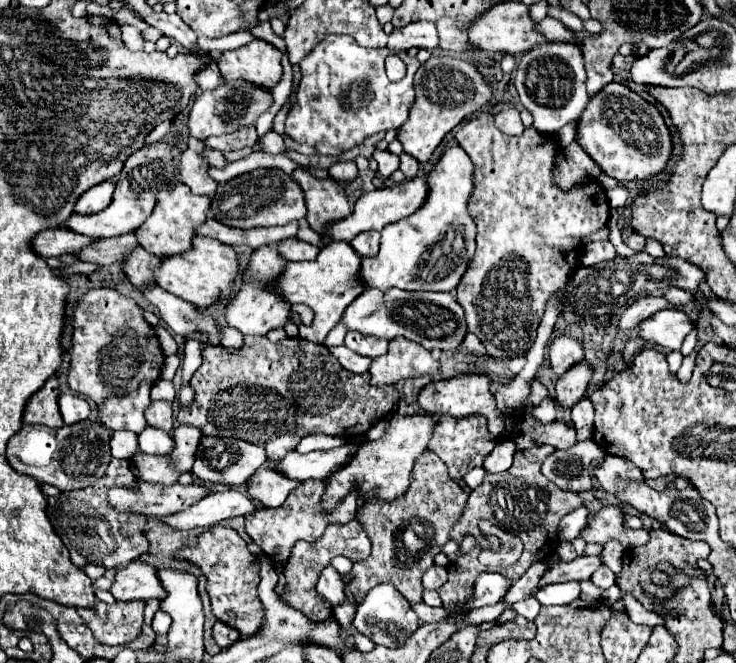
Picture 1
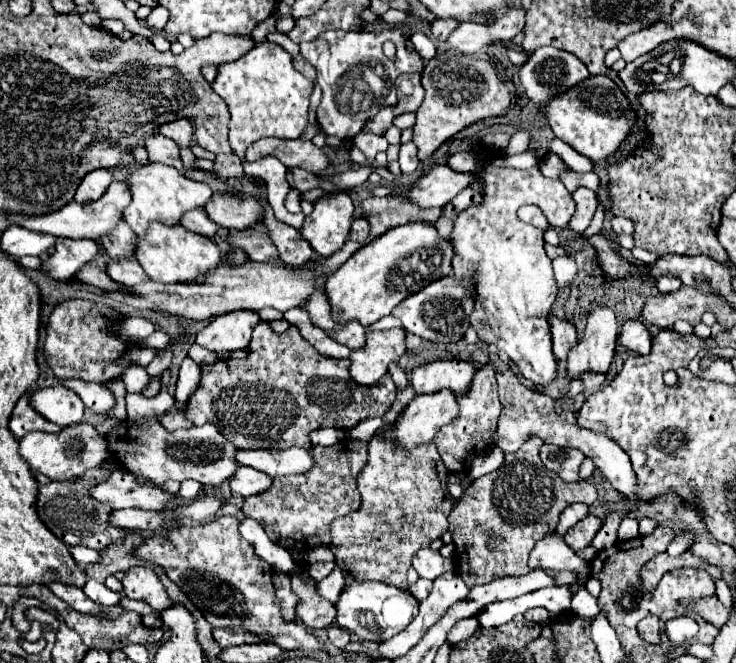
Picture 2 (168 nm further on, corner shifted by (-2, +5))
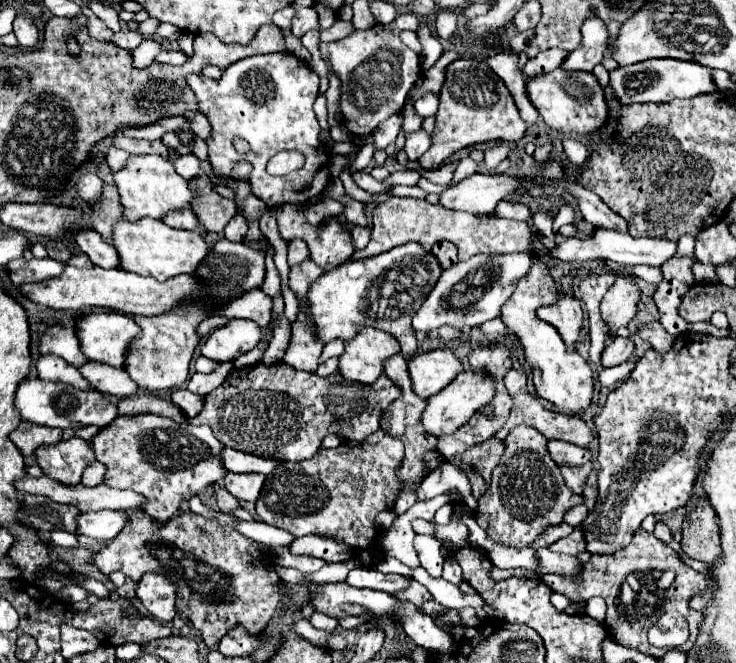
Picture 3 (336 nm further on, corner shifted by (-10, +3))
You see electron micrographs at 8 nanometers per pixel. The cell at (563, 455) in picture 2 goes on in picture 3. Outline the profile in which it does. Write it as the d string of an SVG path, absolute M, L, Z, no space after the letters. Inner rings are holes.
M560 440L548 442L548 452L558 466L582 466L590 462L590 452L574 444L560 444Z

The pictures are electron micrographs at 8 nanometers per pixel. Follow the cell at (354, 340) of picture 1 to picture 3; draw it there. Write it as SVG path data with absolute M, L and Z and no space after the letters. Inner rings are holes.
M334 338L334 340L330 340L330 342L324 346L324 352L322 352L320 362L324 362L324 360L330 358L330 356L340 356L342 352L344 352L344 340Z

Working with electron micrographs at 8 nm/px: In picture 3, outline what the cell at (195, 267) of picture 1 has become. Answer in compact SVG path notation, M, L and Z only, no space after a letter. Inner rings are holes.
M144 218L138 222L122 220L114 228L114 248L122 260L124 270L166 282L174 276L196 272L202 260L210 254L210 246L198 232L200 230L178 230L156 218Z

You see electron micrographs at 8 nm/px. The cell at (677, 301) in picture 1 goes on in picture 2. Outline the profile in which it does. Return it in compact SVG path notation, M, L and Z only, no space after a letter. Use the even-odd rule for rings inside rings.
M654 276L652 284L654 284L654 288L658 292L664 292L664 294L674 292L674 290L678 290L682 286L680 278L676 278L676 276Z

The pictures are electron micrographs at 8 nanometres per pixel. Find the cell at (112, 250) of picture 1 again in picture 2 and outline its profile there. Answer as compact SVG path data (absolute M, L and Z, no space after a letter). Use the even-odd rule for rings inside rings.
M58 238L56 250L48 260L42 262L40 270L54 280L72 278L84 264L88 264L98 254L98 244L94 240L68 240Z

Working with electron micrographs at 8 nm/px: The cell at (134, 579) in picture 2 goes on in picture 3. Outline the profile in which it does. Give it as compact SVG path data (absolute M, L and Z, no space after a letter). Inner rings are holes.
M144 574L136 584L136 596L146 612L160 622L172 622L176 616L176 588L172 588L172 582L166 576Z

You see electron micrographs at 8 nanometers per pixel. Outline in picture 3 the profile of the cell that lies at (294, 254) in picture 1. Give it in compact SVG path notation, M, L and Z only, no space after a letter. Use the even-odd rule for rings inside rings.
M292 240L288 248L288 264L300 264L300 260L306 260L310 256L308 244L304 240Z

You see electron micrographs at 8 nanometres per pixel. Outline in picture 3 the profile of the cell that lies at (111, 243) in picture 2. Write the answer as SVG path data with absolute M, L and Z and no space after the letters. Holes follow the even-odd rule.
M108 180L108 182L104 182L104 196L102 196L102 200L92 204L90 222L92 222L94 230L108 244L112 244L112 228L114 228L114 224L120 222L120 218L124 218L124 208L120 206L116 184L112 180Z

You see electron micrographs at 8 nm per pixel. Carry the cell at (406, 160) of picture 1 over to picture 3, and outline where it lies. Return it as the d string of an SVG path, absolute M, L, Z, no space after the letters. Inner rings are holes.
M418 130L406 138L406 154L410 160L418 160L430 148L430 134Z

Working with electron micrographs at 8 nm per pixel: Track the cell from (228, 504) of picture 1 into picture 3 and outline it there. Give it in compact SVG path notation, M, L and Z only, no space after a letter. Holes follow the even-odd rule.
M100 510L86 512L78 518L78 532L84 536L92 536L104 542L114 540L126 526L130 518L124 510Z

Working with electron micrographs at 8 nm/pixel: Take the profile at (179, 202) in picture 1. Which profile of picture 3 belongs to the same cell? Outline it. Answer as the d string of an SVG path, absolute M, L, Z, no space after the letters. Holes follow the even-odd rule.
M132 156L120 172L114 174L120 202L124 206L124 214L130 222L138 222L146 216L150 218L164 218L172 210L190 208L192 200L198 198L198 192L188 186L188 180L184 180L172 166L172 162L164 160L162 156Z

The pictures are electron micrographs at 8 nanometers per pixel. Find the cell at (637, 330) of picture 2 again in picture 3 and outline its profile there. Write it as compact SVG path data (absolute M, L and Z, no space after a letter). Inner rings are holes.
M618 336L602 352L602 366L618 366L622 362L628 362L634 358L634 350L636 344L630 338Z

